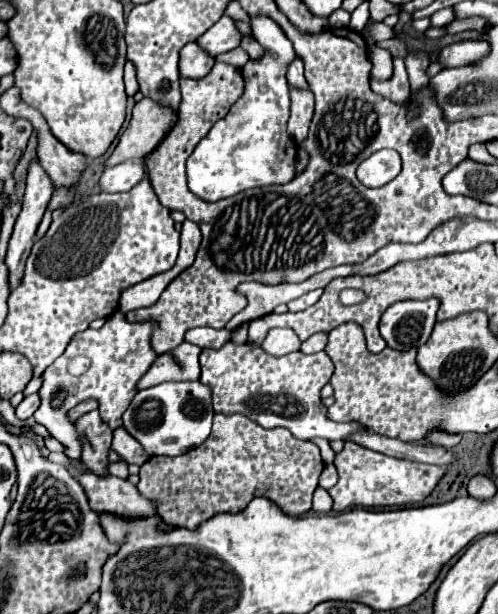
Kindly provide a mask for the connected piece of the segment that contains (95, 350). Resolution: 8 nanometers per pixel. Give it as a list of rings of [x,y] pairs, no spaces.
[[[118,310],[106,318],[106,324],[100,330],[88,328],[78,332],[66,346],[64,354],[44,370],[42,386],[38,390],[40,408],[34,412],[34,420],[46,426],[48,432],[66,446],[66,456],[80,458],[80,442],[76,438],[74,424],[66,420],[66,412],[76,404],[94,398],[100,404],[98,410],[102,420],[110,428],[122,426],[122,414],[138,394],[140,378],[158,358],[150,344],[156,328],[156,322],[128,322]]]

